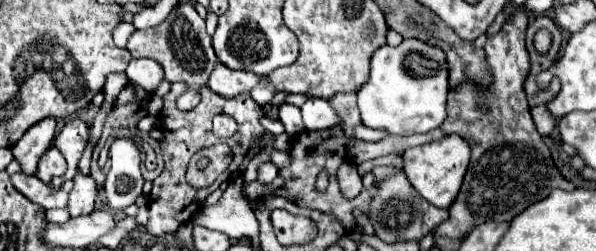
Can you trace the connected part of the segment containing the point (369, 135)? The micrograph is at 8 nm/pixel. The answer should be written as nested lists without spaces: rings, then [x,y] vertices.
[[[356,125],[356,127],[354,127],[354,133],[352,133],[352,137],[354,137],[354,139],[360,139],[360,141],[380,141],[384,135],[386,135],[386,133],[368,129],[368,127],[364,127],[364,125]]]

